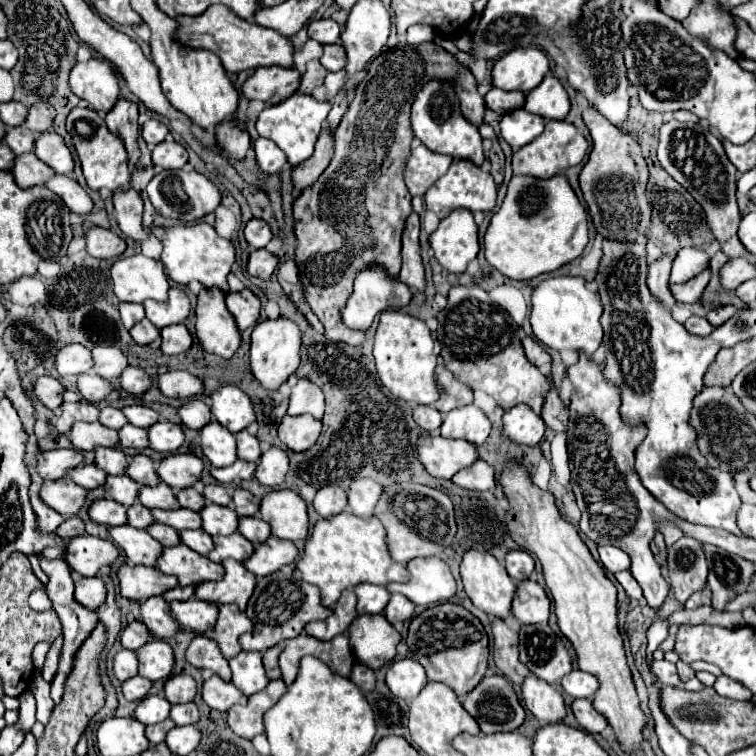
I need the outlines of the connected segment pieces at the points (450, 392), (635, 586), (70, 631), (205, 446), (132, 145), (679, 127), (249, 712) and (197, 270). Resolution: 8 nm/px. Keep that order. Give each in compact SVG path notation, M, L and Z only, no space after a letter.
M439 363L435 373L437 373L439 385L445 389L443 399L439 399L439 401L435 403L435 407L437 407L439 413L447 415L449 411L453 411L453 409L457 409L457 407L463 407L463 405L473 403L473 391L471 391L465 383L455 381L453 373L449 373L449 371L445 369L445 365Z
M619 571L619 573L615 573L615 579L617 579L617 581L621 583L621 587L627 591L627 595L629 595L631 601L637 601L639 605L645 605L641 587L639 587L639 583L633 579L633 575L631 575L629 571Z
M37 553L37 559L39 559L39 565L41 569L45 571L45 575L49 577L49 583L47 583L47 595L53 603L53 609L57 611L59 615L59 621L63 625L63 649L61 649L61 659L59 659L59 669L57 669L57 675L55 679L51 681L51 699L55 701L55 705L61 703L61 697L63 697L63 691L65 691L65 681L69 677L69 673L73 671L73 663L75 663L75 651L79 651L79 647L83 645L85 637L91 635L91 631L95 629L97 625L97 617L93 611L89 609L83 609L75 597L73 597L73 579L71 579L71 571L67 569L67 563L63 559L45 559L43 553Z
M215 419L199 431L201 451L213 467L227 467L237 459L235 451L235 435L223 429Z
M119 99L115 109L111 109L111 115L107 115L105 123L107 123L109 131L123 141L123 145L129 153L129 159L131 159L139 151L139 143L137 143L137 137L139 137L137 105L127 101L127 99Z
M669 121L661 125L657 159L663 165L663 169L679 185L683 185L695 197L695 201L703 207L707 221L711 225L711 231L715 239L721 243L721 251L727 257L747 257L755 261L737 237L737 227L741 221L737 199L735 199L737 169L727 159L727 153L721 141L717 141L717 137L709 131L709 127L703 127L701 123L679 123L679 121Z
M277 679L271 681L263 691L251 695L245 707L243 705L231 707L227 713L227 723L231 731L245 739L253 739L255 735L263 733L263 715L281 699L285 691L287 685L281 679Z
M207 223L197 225L171 225L171 227L151 227L151 233L163 243L161 261L175 283L187 285L189 281L199 281L205 287L219 287L227 293L227 275L235 261L235 249L229 239L217 235L217 231Z

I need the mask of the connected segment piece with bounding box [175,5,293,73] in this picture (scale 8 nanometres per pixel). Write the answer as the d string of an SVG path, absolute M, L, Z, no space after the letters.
M211 5L203 15L199 17L177 17L179 27L175 29L175 39L191 49L207 49L213 51L225 71L239 73L251 67L269 67L269 65L281 65L281 67L293 67L293 47L287 37L279 37L271 29L263 29L261 25L249 23L225 5Z

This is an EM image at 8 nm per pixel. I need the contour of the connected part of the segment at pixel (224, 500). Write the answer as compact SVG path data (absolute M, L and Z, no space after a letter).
M205 485L203 497L207 503L217 503L217 505L231 505L231 497L221 485Z

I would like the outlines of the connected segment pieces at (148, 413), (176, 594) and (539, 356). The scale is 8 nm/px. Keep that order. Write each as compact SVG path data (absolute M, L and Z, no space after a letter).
M129 405L129 407L123 407L121 409L123 411L123 415L127 417L127 421L131 423L131 425L135 425L135 427L151 427L153 423L157 423L159 421L159 415L153 411L153 409L149 409L149 407L143 407L143 405Z
M173 587L173 589L169 589L169 591L165 591L163 593L163 599L165 601L187 601L187 599L191 599L193 597L193 591L195 591L195 587Z
M531 337L523 339L523 347L525 347L527 359L547 377L549 371L551 371L551 357L549 357L549 353L537 341L533 341Z

